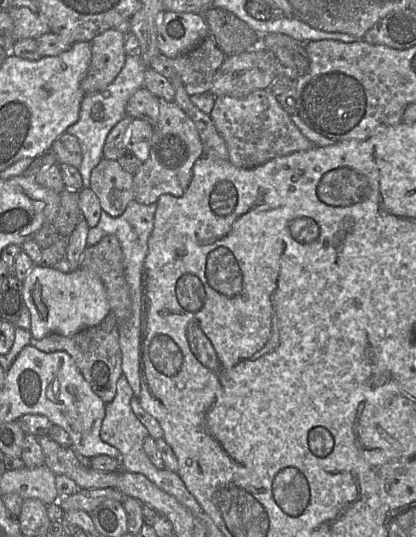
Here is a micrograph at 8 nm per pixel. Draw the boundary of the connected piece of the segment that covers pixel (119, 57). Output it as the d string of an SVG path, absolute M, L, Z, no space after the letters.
M112 28L90 42L91 62L81 83L85 95L104 91L124 67L126 33L122 28Z

